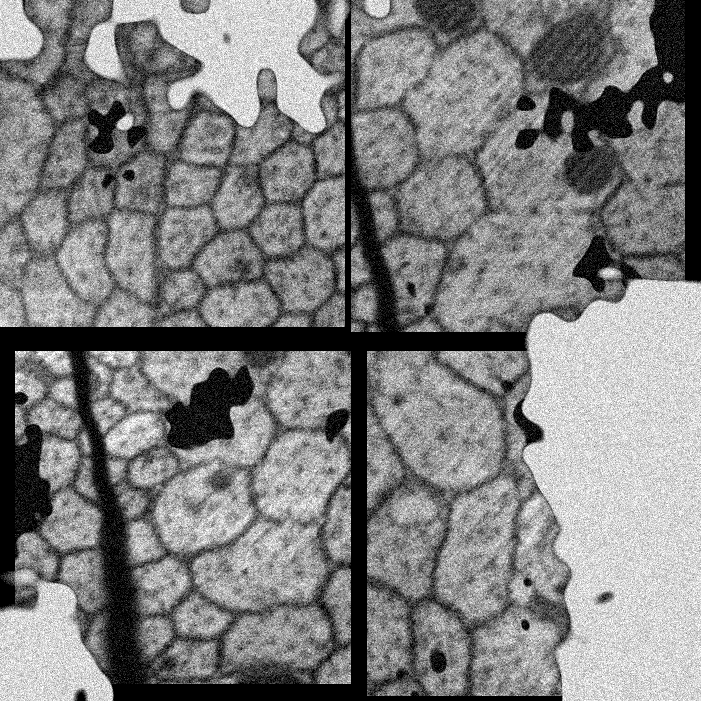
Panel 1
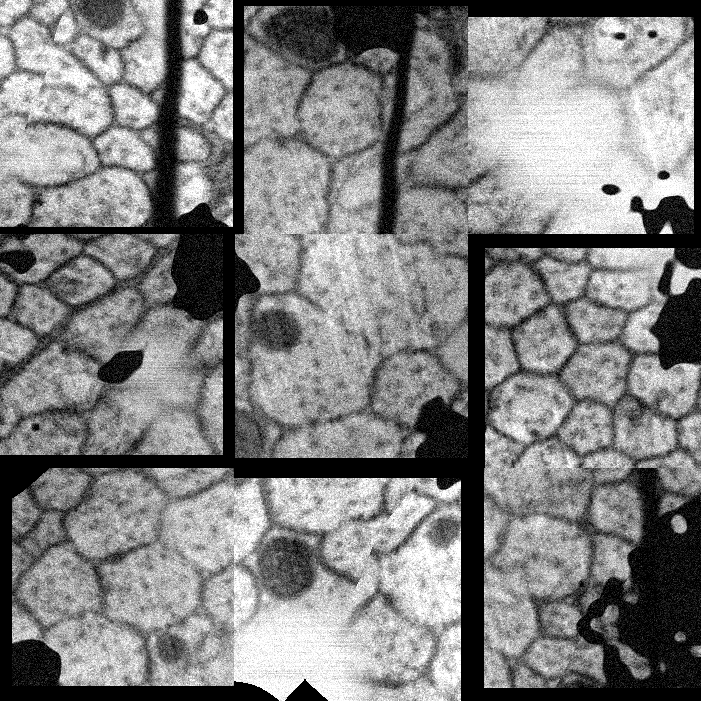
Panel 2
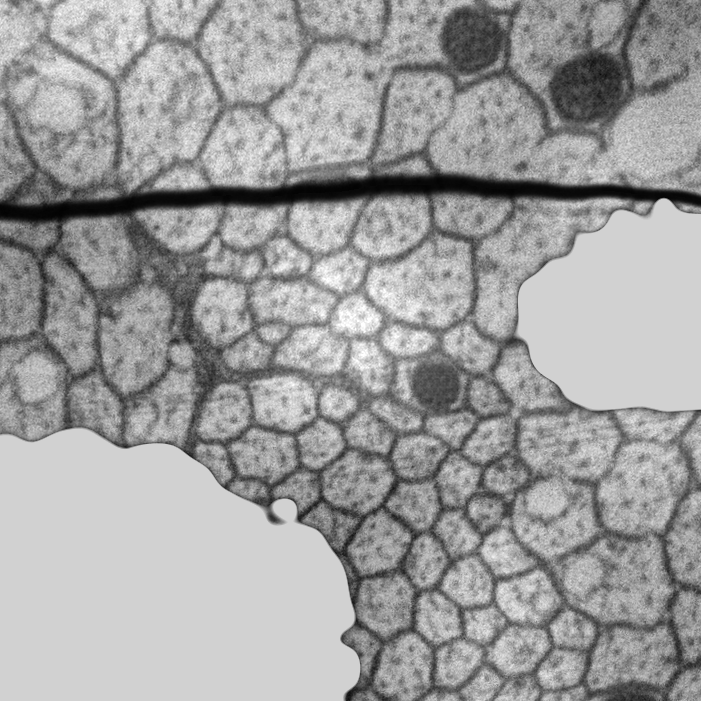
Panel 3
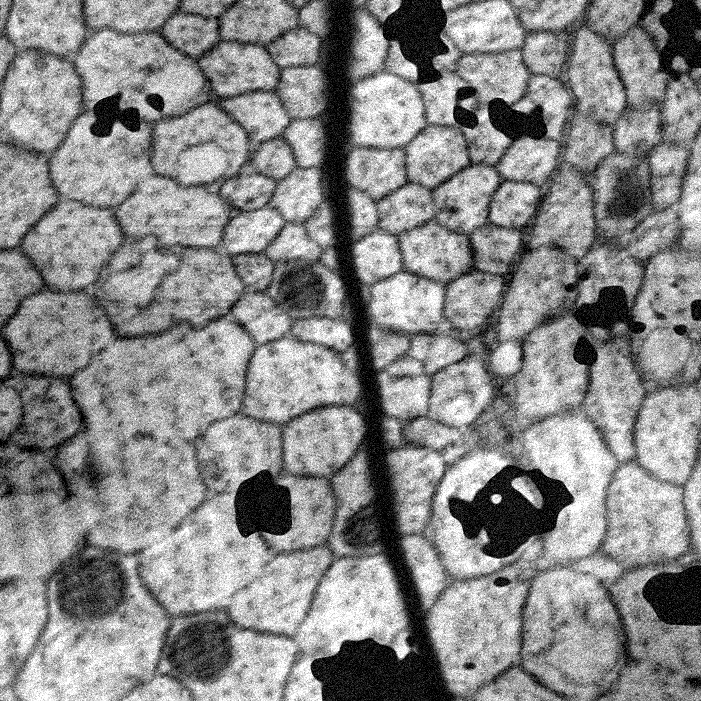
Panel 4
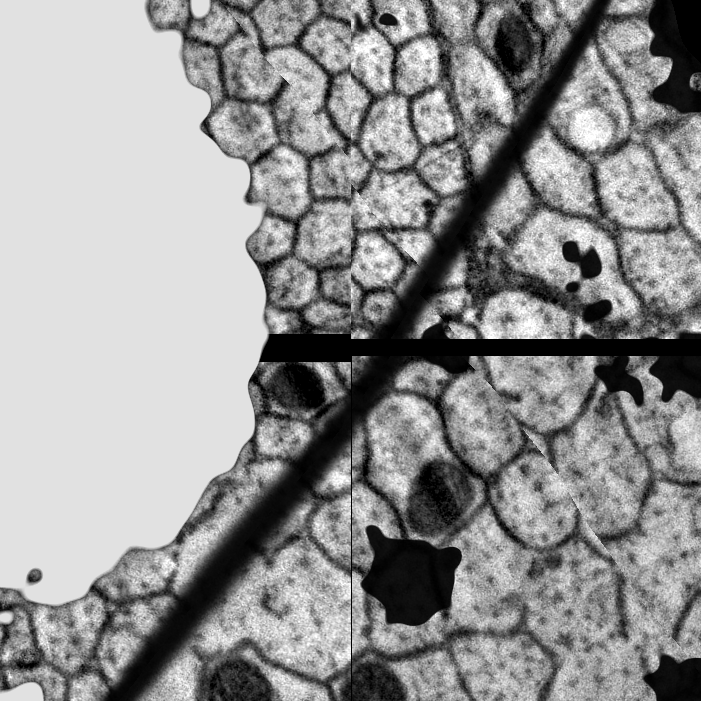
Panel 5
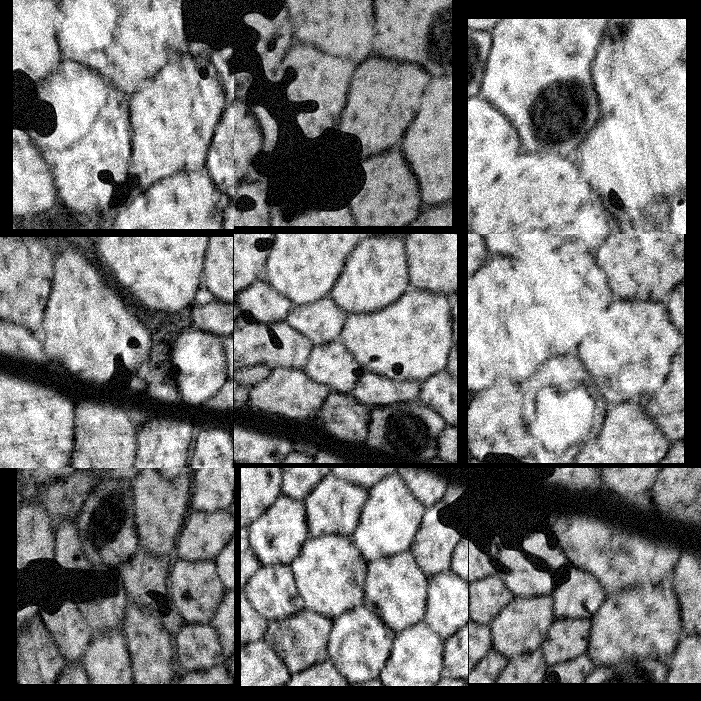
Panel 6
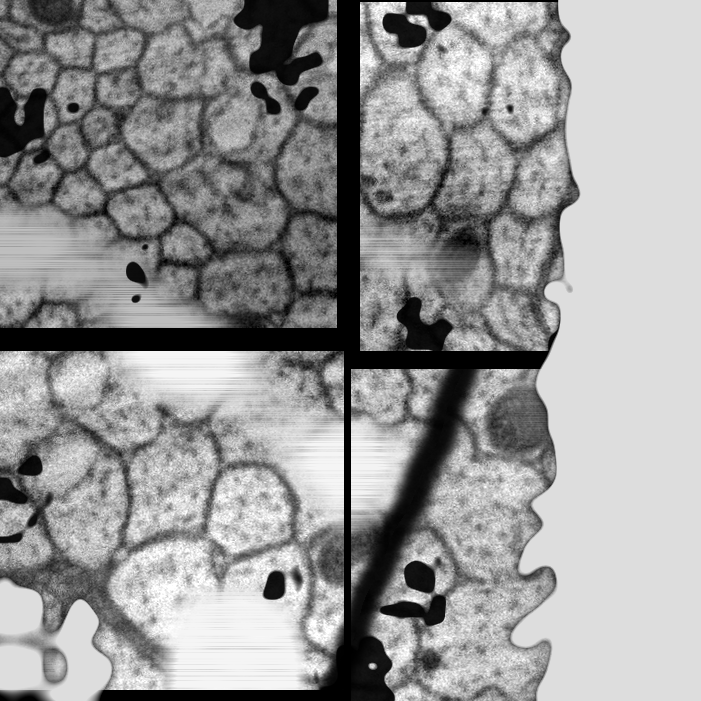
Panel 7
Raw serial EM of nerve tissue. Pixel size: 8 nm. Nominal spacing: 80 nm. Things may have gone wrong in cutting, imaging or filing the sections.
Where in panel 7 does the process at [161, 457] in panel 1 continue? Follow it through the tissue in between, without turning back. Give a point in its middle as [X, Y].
[114, 91]

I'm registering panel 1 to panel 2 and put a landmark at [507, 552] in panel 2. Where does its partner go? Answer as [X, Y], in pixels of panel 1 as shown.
[236, 491]

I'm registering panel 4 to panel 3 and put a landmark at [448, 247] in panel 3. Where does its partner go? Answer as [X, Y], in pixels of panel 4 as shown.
[267, 413]

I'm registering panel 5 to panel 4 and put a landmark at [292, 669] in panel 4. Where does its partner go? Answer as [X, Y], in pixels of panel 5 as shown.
[462, 673]

